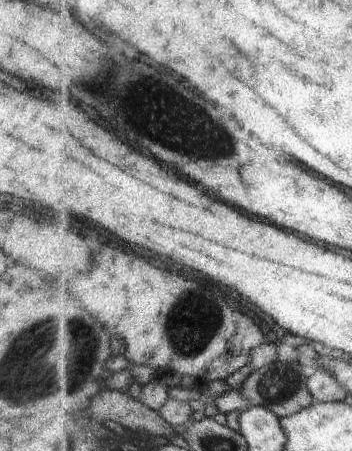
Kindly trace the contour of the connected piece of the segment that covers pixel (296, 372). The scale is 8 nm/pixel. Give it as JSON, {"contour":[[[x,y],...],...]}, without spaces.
{"contour":[[[277,360],[273,364],[254,371],[250,375],[250,379],[244,383],[242,391],[232,390],[224,397],[217,398],[216,404],[219,411],[225,414],[232,413],[232,411],[241,412],[253,406],[262,406],[274,411],[280,417],[292,417],[292,415],[304,411],[306,407],[312,407],[317,401],[312,395],[312,391],[308,389],[307,379],[310,374],[311,371],[299,362],[290,365],[288,361]]]}

